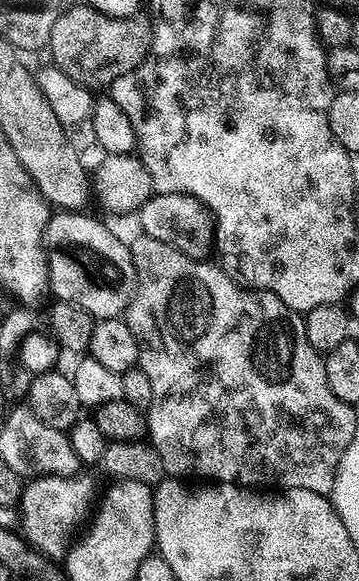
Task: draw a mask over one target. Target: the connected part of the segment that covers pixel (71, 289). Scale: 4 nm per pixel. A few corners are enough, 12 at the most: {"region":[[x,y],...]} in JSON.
{"region":[[87,211],[45,239],[49,289],[94,319],[135,294],[131,246]]}

